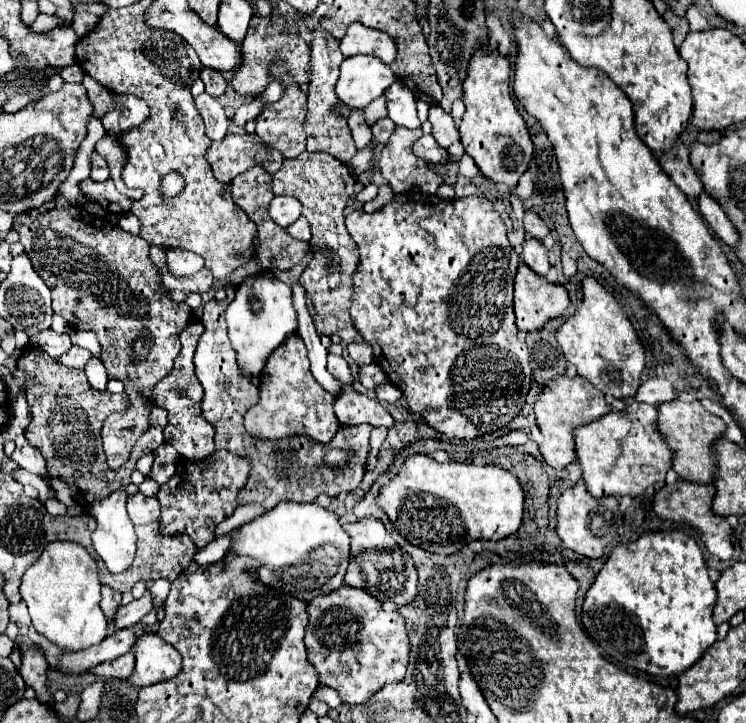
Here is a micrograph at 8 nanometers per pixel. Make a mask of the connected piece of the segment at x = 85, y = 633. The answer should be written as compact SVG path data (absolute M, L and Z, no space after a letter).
M49 543L41 557L25 571L21 595L29 607L37 633L47 637L65 653L89 649L107 637L107 619L99 607L101 583L97 579L97 563L77 543Z

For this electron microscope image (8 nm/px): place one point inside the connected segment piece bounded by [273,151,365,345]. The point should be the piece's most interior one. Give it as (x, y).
(323, 184)

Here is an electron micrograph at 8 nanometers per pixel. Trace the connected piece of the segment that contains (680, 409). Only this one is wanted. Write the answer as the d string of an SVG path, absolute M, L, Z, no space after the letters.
M673 399L673 401L661 403L657 407L657 411L659 411L657 427L659 427L667 447L673 453L673 471L681 479L689 479L695 483L711 483L713 473L715 473L715 463L709 455L709 449L717 441L717 437L721 437L721 433L725 429L723 419L705 411L699 401L685 403L681 399Z

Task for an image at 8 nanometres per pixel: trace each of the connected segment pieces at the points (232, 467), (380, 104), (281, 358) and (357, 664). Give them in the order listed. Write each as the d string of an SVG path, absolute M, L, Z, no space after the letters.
M219 449L209 459L197 463L181 459L175 477L169 483L161 485L157 493L157 499L161 503L161 533L189 535L197 549L203 549L207 543L213 541L215 525L233 515L237 507L237 491L247 481L247 475L249 463L225 449Z
M379 97L379 101L371 101L365 109L365 121L373 125L377 119L387 117L387 107L385 107L385 97Z
M293 335L277 347L265 369L261 371L261 397L259 403L253 405L245 413L245 429L261 439L281 439L285 435L307 435L319 443L329 443L339 429L339 421L333 413L333 403L337 395L325 391L317 379L311 375L307 349L301 337Z
M341 585L339 589L315 597L307 605L309 623L305 647L309 663L319 671L319 681L333 687L345 703L365 703L385 683L401 681L409 665L409 641L403 617L383 611L369 593Z

